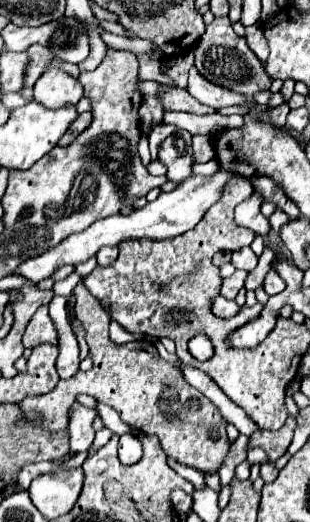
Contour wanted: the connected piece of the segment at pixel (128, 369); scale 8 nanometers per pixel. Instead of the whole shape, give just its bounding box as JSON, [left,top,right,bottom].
[19,283,231,475]

